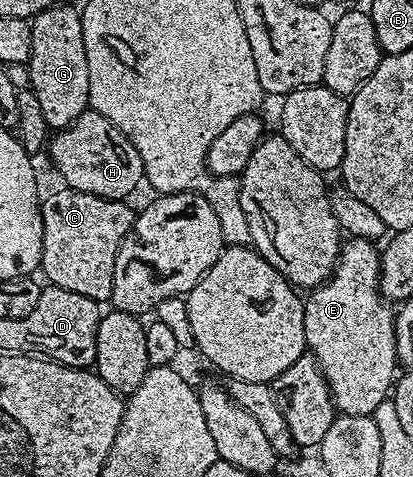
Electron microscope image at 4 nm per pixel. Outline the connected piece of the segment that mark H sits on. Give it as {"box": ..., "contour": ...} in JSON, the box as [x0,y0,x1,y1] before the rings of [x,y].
{"box":[47,109,144,201],"contour":[[[92,109],[83,112],[71,126],[58,130],[50,138],[47,153],[63,174],[64,184],[74,191],[123,201],[144,182],[143,161],[135,145],[128,142],[126,135],[102,114]]]}

